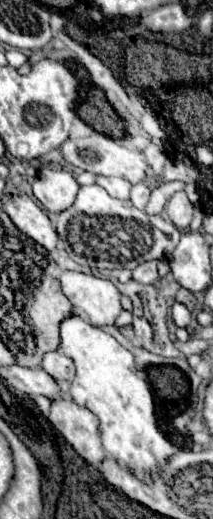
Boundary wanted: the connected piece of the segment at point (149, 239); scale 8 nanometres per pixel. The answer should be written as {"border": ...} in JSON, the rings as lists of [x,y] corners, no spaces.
{"border":[[[82,185],[80,191],[78,191],[78,197],[74,201],[74,205],[62,213],[56,215],[56,231],[60,235],[60,241],[62,241],[62,247],[72,255],[82,255],[86,257],[88,261],[90,259],[96,259],[96,261],[112,261],[118,269],[134,269],[136,265],[140,265],[142,261],[150,261],[150,259],[164,259],[166,253],[172,253],[172,247],[170,245],[170,239],[160,231],[156,229],[152,223],[150,223],[150,217],[136,209],[132,205],[132,201],[118,201],[114,197],[110,197],[106,193],[106,189],[102,189],[100,185]]]}

